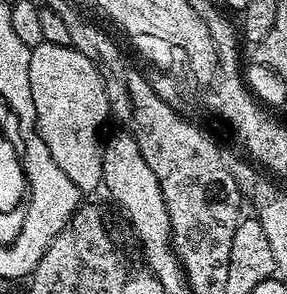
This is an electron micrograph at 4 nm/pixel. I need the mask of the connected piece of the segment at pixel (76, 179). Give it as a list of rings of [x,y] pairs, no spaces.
[[[41,43],[30,48],[28,61],[28,85],[32,85],[32,105],[36,105],[36,125],[44,145],[48,145],[48,153],[52,153],[52,161],[60,165],[60,170],[68,176],[68,181],[76,185],[79,193],[94,191],[103,186],[102,181],[102,149],[104,146],[104,130],[106,119],[111,118],[108,93],[104,93],[102,74],[74,47]]]

